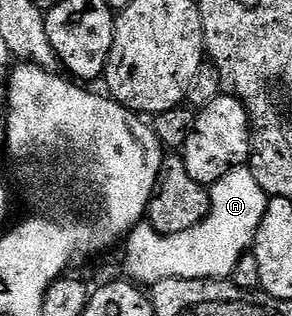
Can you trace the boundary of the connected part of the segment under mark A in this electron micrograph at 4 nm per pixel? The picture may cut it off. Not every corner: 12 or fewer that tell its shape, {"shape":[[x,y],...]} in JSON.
{"shape":[[249,165],[209,187],[188,232],[143,220],[125,239],[138,284],[233,275],[267,194]]}

